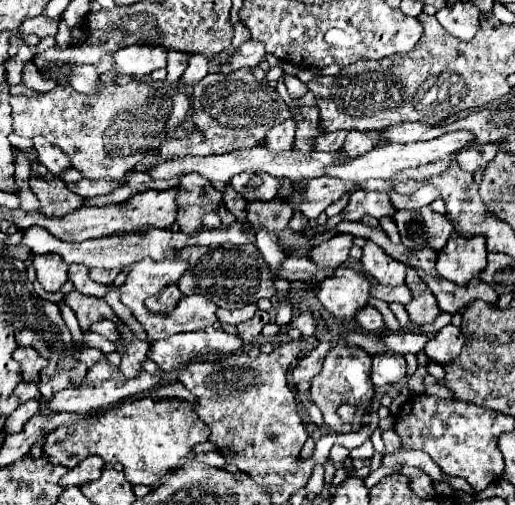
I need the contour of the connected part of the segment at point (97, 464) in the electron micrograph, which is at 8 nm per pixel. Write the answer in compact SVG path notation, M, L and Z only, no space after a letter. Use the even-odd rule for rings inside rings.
M87 457L85 461L81 461L77 465L77 469L69 469L63 477L61 477L61 485L65 487L71 487L71 485L83 485L87 481L93 481L101 475L101 469L103 469L105 461L101 461L101 457Z

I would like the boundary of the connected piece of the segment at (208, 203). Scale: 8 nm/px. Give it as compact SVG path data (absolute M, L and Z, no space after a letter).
M189 173L179 181L177 223L183 233L197 233L203 227L205 213L219 213L225 207L223 193L217 191L207 177Z

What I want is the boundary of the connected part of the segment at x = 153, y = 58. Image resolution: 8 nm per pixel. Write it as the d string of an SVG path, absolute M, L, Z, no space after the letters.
M129 45L125 49L119 49L113 57L115 57L113 69L101 75L103 85L115 83L115 79L121 75L141 79L151 71L167 65L167 49L161 45Z

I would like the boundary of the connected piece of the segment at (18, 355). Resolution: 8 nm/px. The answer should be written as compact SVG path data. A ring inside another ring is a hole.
M27 347L27 349L17 349L13 355L15 355L15 359L21 363L21 367L23 367L22 380L27 383L38 382L39 373L41 373L41 369L47 365L47 361L41 359L41 357L39 357L33 349L29 349L29 347Z

